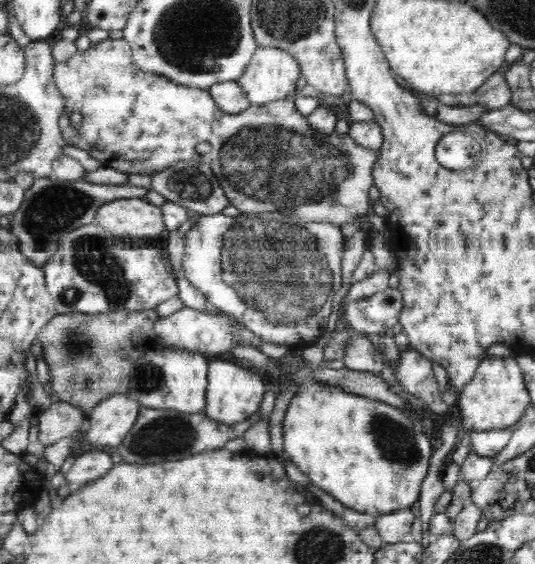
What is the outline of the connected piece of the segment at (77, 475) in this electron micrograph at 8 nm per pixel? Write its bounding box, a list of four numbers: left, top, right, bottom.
[66,448,113,485]

